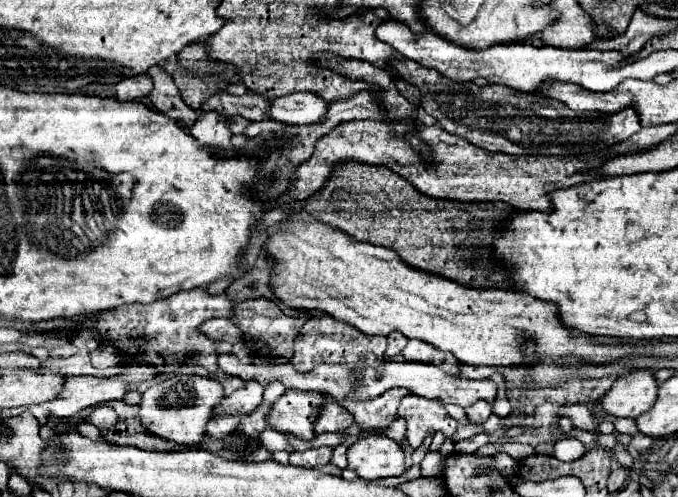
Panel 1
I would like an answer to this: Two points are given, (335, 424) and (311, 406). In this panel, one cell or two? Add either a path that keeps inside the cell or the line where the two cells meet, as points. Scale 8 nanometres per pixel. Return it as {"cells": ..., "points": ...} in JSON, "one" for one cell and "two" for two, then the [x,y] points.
{"cells":"two","points":[[314,434],[314,424],[317,423],[318,416],[321,416],[322,408],[328,402],[330,402],[331,399]]}

